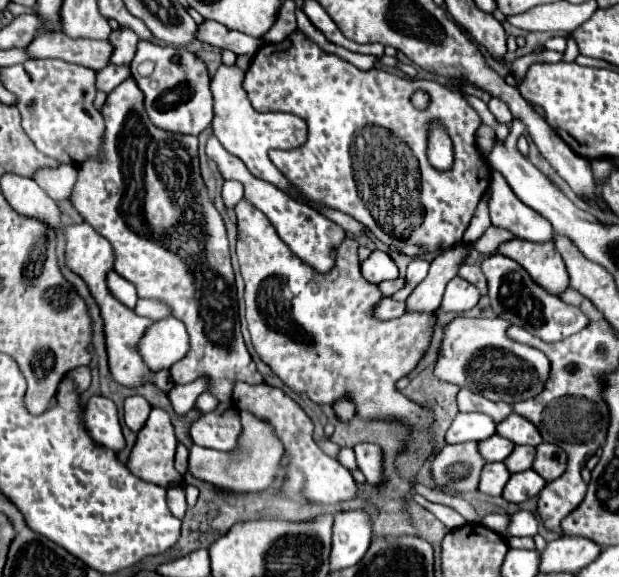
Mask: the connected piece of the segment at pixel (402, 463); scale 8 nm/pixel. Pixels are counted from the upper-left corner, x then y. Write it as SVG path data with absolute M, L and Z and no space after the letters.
M240 200L236 204L236 216L238 216L238 264L240 272L246 284L244 300L246 300L246 322L252 336L254 350L258 352L260 360L266 362L272 372L294 392L306 394L316 404L334 404L340 398L348 398L356 406L356 414L364 420L400 420L410 426L410 438L402 452L396 454L394 466L396 472L410 482L410 486L416 492L433 503L449 506L463 515L467 522L480 522L481 518L474 508L463 498L453 496L440 490L426 489L416 482L418 470L424 466L424 462L434 454L432 444L432 410L424 408L422 404L416 404L408 400L398 388L396 382L402 376L408 376L408 372L418 364L422 354L428 348L432 328L434 328L434 316L432 314L420 314L420 312L406 312L400 318L382 322L372 316L374 304L382 298L382 292L376 284L368 284L364 276L360 274L360 260L358 260L358 244L352 238L346 238L346 242L338 248L338 262L336 268L328 274L318 274L308 264L304 264L298 256L294 256L286 244L276 234L274 226L266 220L266 216L256 210L246 200Z

